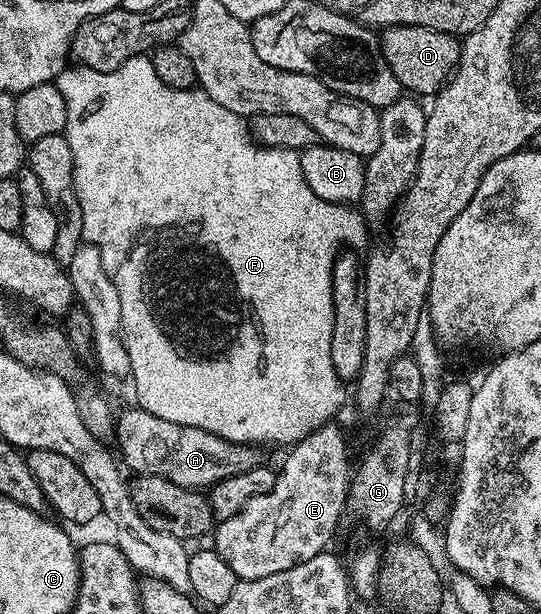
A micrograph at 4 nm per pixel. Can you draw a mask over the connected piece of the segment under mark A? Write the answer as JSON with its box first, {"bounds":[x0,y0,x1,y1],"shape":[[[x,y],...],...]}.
{"bounds":[114,408,265,491],"shape":[[[138,408],[120,413],[115,418],[114,434],[115,442],[119,445],[118,457],[132,475],[161,476],[190,490],[202,491],[229,476],[237,476],[237,472],[262,466],[265,462],[255,446],[241,446],[238,442],[230,442],[201,428],[173,424],[173,420],[161,420],[161,416],[153,416]]]}

